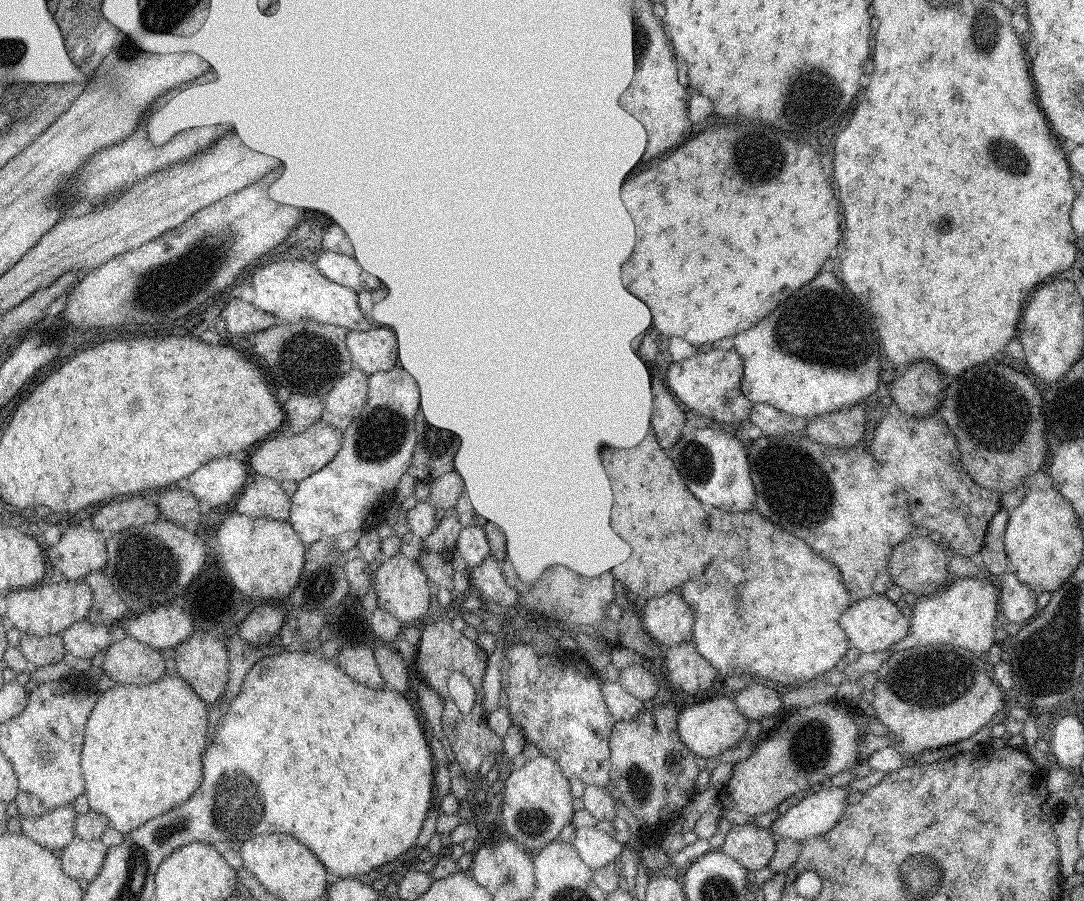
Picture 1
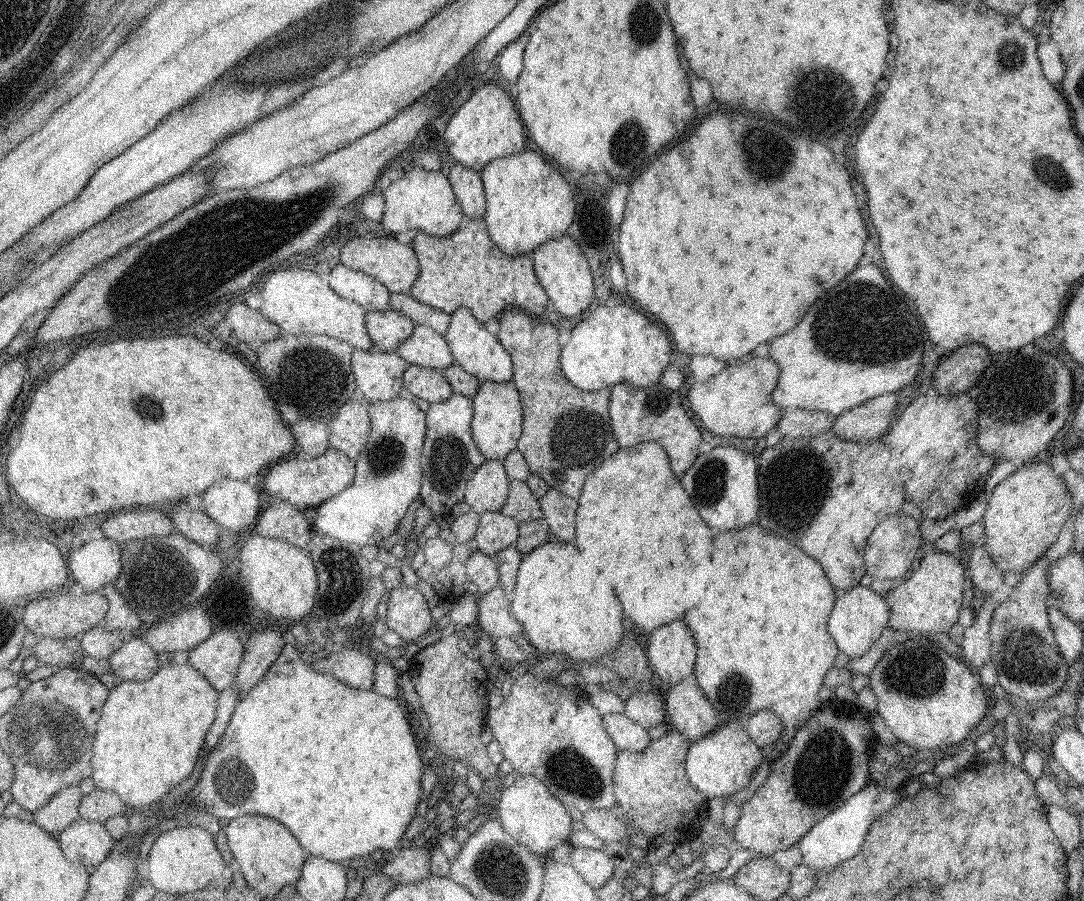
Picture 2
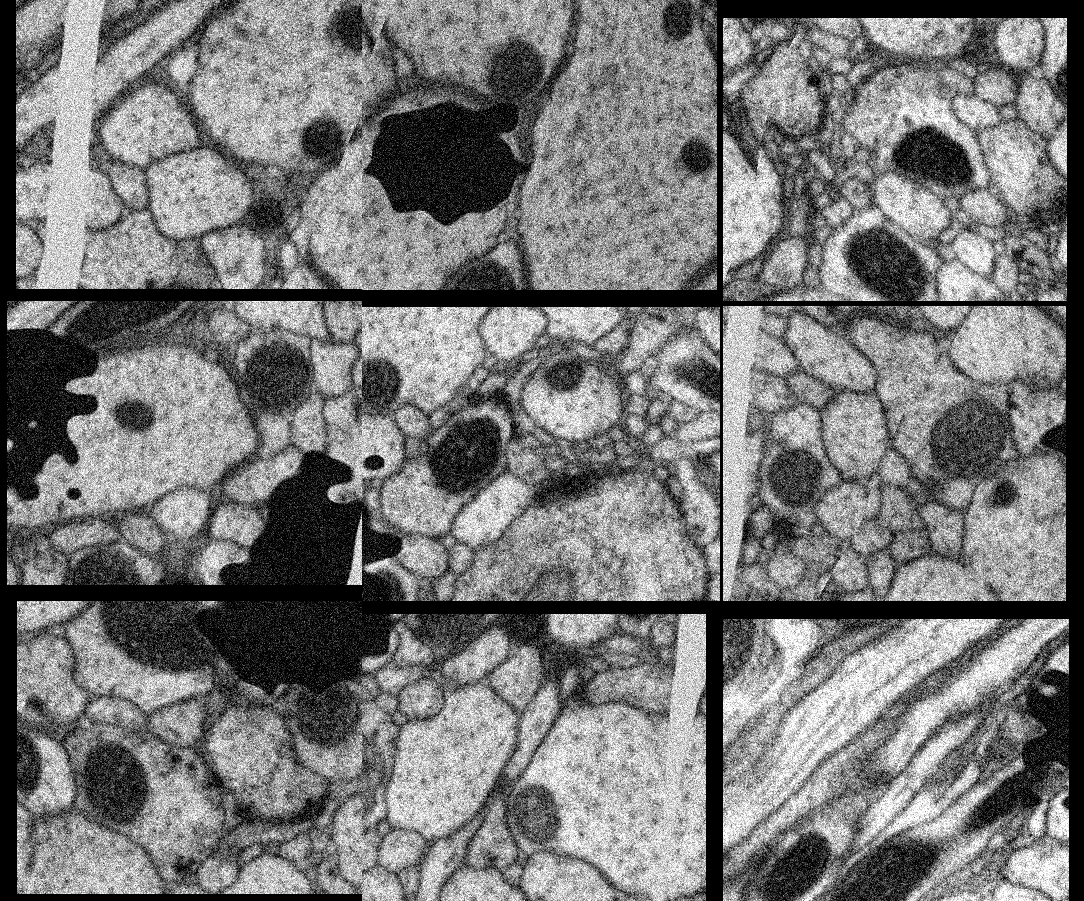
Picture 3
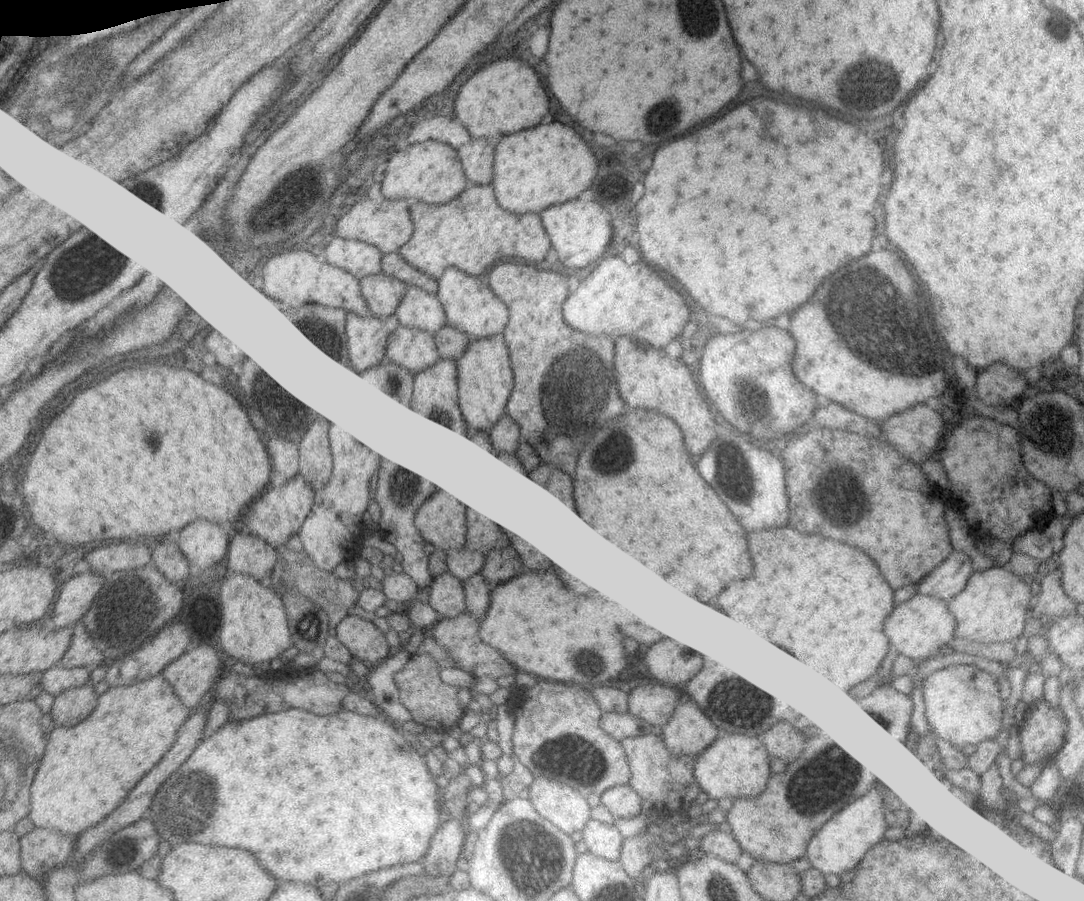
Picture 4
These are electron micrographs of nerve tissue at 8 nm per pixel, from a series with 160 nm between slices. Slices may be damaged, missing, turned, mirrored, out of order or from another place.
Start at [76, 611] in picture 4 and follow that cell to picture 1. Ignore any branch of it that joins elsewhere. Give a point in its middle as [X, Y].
[80, 552]

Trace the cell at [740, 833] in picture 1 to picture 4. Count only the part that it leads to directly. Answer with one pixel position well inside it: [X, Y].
[773, 882]

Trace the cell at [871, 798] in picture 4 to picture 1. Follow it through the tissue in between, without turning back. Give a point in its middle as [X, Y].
[813, 817]

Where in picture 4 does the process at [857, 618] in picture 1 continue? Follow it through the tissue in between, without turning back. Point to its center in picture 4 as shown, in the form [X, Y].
[917, 628]

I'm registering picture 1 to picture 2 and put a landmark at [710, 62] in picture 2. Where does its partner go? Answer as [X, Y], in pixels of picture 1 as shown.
[713, 80]

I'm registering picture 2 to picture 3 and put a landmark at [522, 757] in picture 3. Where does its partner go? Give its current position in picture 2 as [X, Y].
[226, 727]

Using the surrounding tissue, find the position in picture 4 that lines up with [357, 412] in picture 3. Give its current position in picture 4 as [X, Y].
[387, 385]

